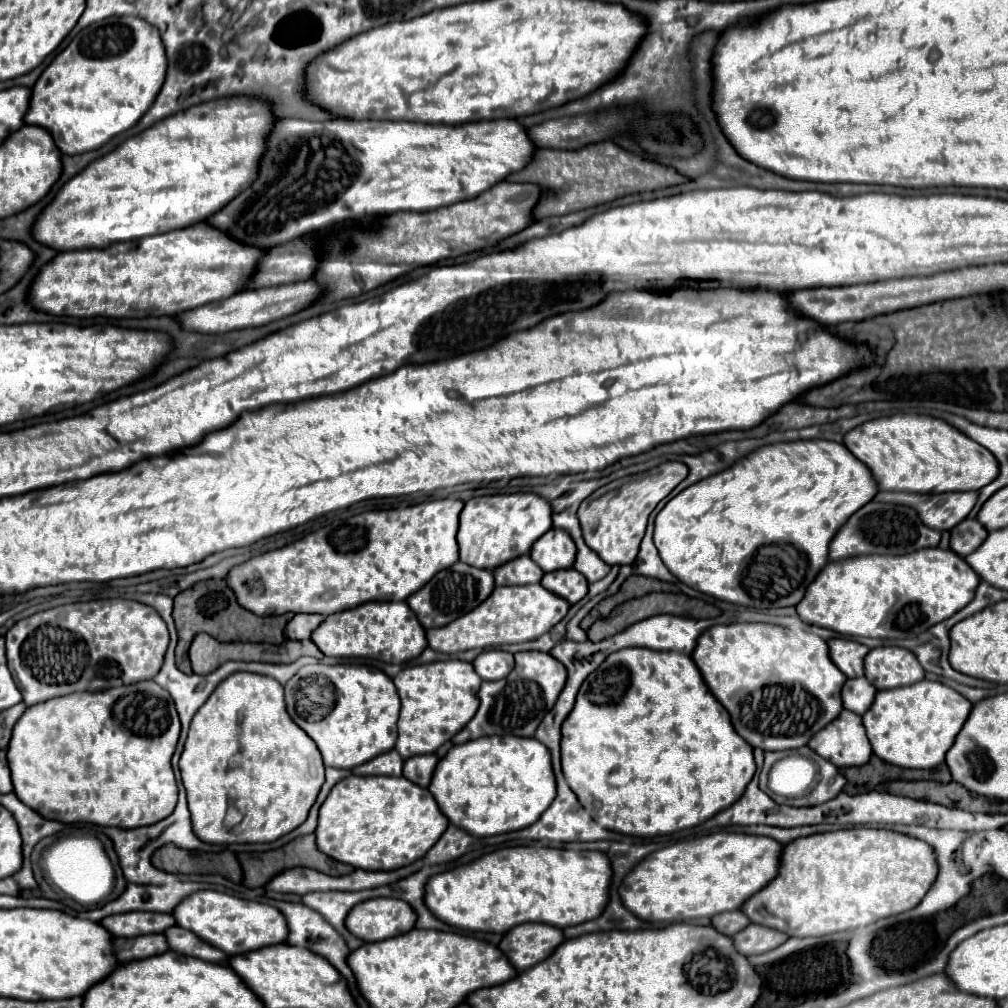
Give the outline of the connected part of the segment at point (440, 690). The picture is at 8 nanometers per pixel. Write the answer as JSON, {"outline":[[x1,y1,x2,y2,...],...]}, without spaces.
{"outline":[[444,660,408,666,394,678,394,684,402,700,396,750,406,760,410,756,436,752,444,742,458,734,466,722,470,722,478,710,478,690,482,678,478,678,470,662]]}

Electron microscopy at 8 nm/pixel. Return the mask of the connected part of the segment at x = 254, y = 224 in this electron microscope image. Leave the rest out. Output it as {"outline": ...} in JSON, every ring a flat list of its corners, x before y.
{"outline":[[498,118,494,122,468,122,466,126,430,126,430,124,422,124,422,122,386,122,386,120,328,120,328,122,308,122,308,120,280,120,274,128,272,138,268,140,268,148,262,156,260,162,260,174,254,180,254,184,242,192,240,196,236,196,228,206,224,206,220,212,216,212,214,216,208,218,208,224,214,224,216,228,226,230,230,236,234,236,236,240,242,240,246,244,252,246,262,246,262,248,272,248,278,244,284,244,300,234,342,222,342,220,350,220,350,218,362,218,366,214,394,214,394,212,404,212,404,210,436,210,438,206,446,206,446,204,454,204,466,198,476,198,478,194,486,192,486,188,490,188,492,184,502,182,508,174,518,172,526,166,526,162,530,162,530,154,534,154,534,142,530,142,530,136,526,132,526,128,522,128,516,120,512,118]]}

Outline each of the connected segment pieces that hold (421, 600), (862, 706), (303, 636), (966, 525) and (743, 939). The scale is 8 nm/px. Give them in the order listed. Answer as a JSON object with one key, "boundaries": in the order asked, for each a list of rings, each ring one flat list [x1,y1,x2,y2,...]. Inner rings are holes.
{"boundaries":[[[456,562,450,568,440,570,426,586,422,586,418,592,414,592,406,602,414,610,414,614,422,622,422,626,428,630,432,626,434,628,446,626,446,624,454,622,456,618,468,614,470,610,480,606,492,594,492,590,494,590,494,578,492,578,490,570,472,568,464,562]],[[850,678,842,688,844,708,856,714,864,714,874,702,876,688,866,678]],[[296,614,286,626,286,638,288,640,308,640,322,622,324,622,324,616,320,614]],[[966,518,964,522,960,522,954,530,952,530,952,538,950,538,950,546,956,554,960,554,962,558,972,554,988,536,988,530,972,518]],[[750,924,746,930,732,936,736,950,744,956,764,954,768,950,774,950,778,944,786,942,786,938,788,934,782,934,780,930,768,926,756,926,756,924]]]}

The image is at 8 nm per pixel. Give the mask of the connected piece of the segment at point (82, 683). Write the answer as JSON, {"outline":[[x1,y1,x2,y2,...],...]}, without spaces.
{"outline":[[124,598,90,600,90,602,56,606,18,620,6,632,8,668,26,706,34,706,50,698,72,692,96,692,120,684,152,680,162,668,166,648,168,648,168,628,158,616,158,612,152,606]]}

